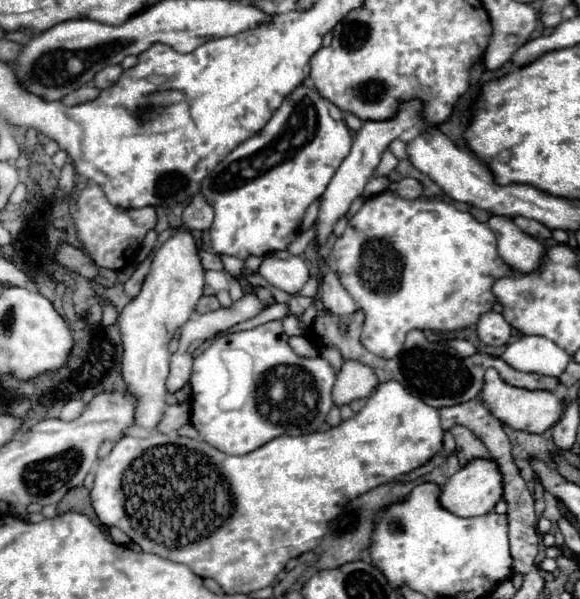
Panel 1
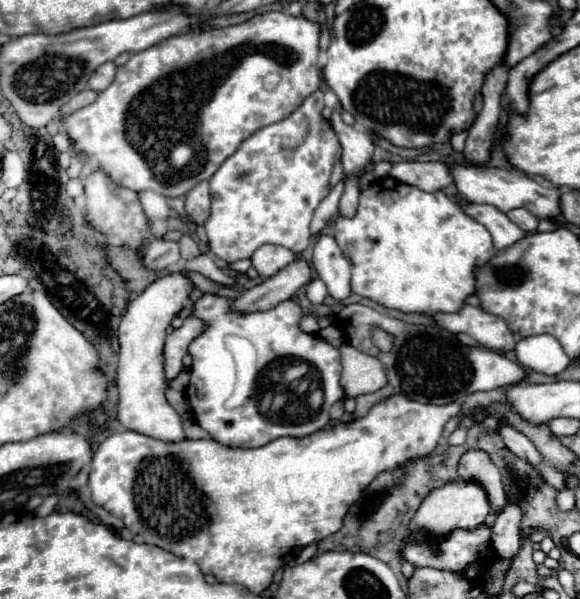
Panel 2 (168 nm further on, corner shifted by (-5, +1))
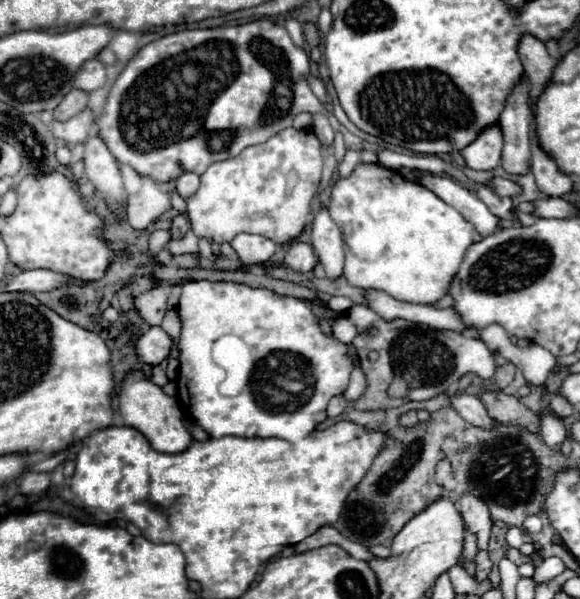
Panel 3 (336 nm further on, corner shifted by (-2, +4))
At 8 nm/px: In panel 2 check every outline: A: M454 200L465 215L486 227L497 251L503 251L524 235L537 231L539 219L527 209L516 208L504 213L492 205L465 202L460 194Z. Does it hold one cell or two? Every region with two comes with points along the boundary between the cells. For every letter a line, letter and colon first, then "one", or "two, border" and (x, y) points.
A: two, border (506, 213), (515, 223), (526, 234)

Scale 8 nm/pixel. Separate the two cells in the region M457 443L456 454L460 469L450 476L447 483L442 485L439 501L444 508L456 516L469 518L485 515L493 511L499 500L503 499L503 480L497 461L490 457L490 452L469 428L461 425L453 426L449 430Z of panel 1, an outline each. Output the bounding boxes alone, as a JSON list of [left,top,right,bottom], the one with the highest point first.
[[449,425,490,466],[439,457,504,518]]

